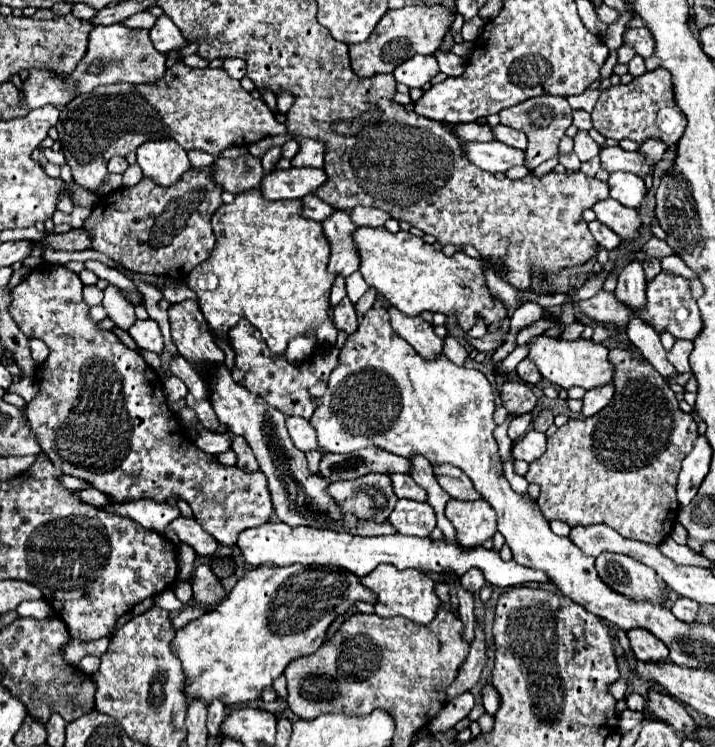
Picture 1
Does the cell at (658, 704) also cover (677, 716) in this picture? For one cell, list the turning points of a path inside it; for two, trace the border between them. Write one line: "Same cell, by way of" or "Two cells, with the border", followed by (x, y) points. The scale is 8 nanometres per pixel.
Same cell, by way of (665, 715)

